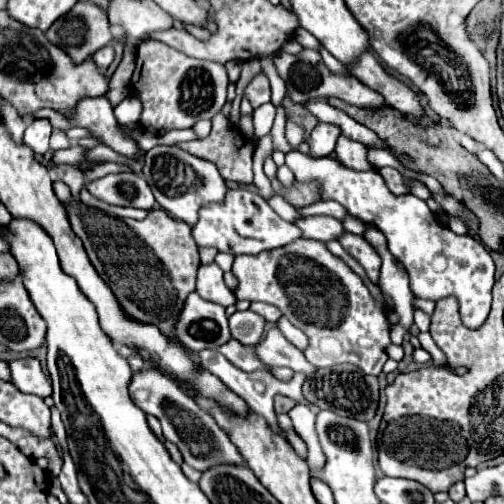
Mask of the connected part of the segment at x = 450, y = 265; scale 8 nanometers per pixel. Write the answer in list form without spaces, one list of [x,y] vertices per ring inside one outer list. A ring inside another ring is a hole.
[[[298,151],[286,155],[286,167],[298,181],[318,179],[322,185],[322,199],[334,199],[354,217],[378,227],[388,241],[388,251],[408,271],[410,289],[416,297],[438,301],[454,295],[460,301],[460,315],[466,327],[476,329],[486,321],[492,303],[494,261],[478,239],[472,239],[470,235],[460,237],[448,227],[442,227],[426,201],[416,195],[408,193],[394,197],[378,171],[354,171],[334,157],[312,159]]]

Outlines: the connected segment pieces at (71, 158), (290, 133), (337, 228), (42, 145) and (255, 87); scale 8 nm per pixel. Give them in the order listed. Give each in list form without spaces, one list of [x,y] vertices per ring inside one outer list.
[[[76,145],[56,151],[52,157],[52,163],[68,163],[68,165],[78,165],[84,159],[84,151],[78,151]]]
[[[286,123],[286,139],[290,141],[292,147],[298,147],[302,141],[304,141],[304,131],[302,127],[298,127],[296,123]]]
[[[326,215],[302,217],[296,221],[296,225],[302,229],[306,239],[318,239],[320,243],[328,243],[332,239],[338,239],[344,233],[342,223],[338,219],[326,217]]]
[[[34,119],[28,127],[26,127],[26,133],[24,133],[24,143],[38,155],[44,155],[50,147],[48,147],[48,141],[50,141],[50,135],[52,135],[52,125],[48,119]]]
[[[258,73],[248,85],[246,85],[246,97],[252,107],[260,107],[262,103],[270,101],[270,83],[264,73]]]

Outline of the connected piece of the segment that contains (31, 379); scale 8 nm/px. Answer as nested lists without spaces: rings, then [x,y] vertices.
[[[16,359],[10,361],[12,381],[22,393],[32,393],[42,399],[52,397],[51,382],[46,379],[40,363],[36,359]]]

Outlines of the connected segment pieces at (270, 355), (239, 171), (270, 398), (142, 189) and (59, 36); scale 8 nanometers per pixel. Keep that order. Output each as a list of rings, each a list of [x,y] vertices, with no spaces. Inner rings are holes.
[[[274,325],[266,337],[254,347],[258,353],[258,359],[262,359],[262,363],[266,365],[278,365],[278,367],[288,367],[292,371],[302,371],[306,375],[312,375],[316,371],[316,367],[312,363],[306,361],[304,353],[300,349],[296,349],[278,329],[278,325]]]
[[[218,113],[212,119],[212,131],[204,139],[176,143],[194,157],[206,159],[214,163],[220,175],[234,183],[252,183],[252,153],[254,147],[242,135],[236,137],[236,129],[232,129],[230,121]]]
[[[206,349],[206,351],[200,351],[198,355],[200,355],[200,359],[202,359],[202,365],[204,365],[212,375],[216,375],[218,379],[222,379],[222,383],[226,383],[226,387],[230,387],[230,391],[234,391],[236,395],[240,395],[240,397],[248,403],[248,407],[250,407],[254,413],[262,415],[262,417],[268,421],[268,425],[270,425],[274,431],[278,431],[278,433],[282,433],[282,429],[278,427],[278,423],[276,423],[276,413],[274,413],[274,409],[272,409],[272,403],[274,403],[274,397],[276,397],[276,395],[289,395],[299,403],[308,405],[314,413],[319,412],[319,408],[316,405],[308,403],[308,401],[304,399],[302,383],[304,383],[306,375],[302,375],[302,373],[296,373],[288,383],[284,383],[284,381],[278,381],[276,377],[272,377],[268,371],[244,373],[244,371],[240,371],[238,367],[230,365],[230,361],[226,361],[226,357],[222,357],[216,349]]]
[[[136,173],[106,175],[102,179],[88,183],[86,189],[94,197],[118,207],[138,207],[150,211],[156,205],[150,185]]]
[[[78,1],[46,31],[50,43],[62,47],[76,63],[92,57],[94,51],[112,41],[108,15],[94,3]]]

